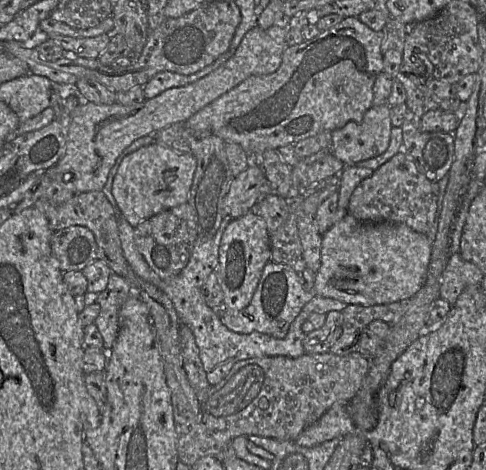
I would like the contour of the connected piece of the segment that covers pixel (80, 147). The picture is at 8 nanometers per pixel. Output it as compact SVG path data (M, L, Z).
M287 21L268 29L258 26L246 32L235 53L218 68L185 86L170 88L134 106L95 104L81 99L74 109L63 156L54 165L66 182L73 182L75 194L102 191L108 174L120 154L138 138L174 123L185 121L206 105L252 76L273 73L281 64L286 44Z

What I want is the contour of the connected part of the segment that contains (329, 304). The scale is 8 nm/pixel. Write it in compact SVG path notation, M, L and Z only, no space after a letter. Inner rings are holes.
M121 214L117 219L119 237L126 260L140 278L154 284L170 298L180 323L187 325L194 335L195 343L199 349L199 357L210 385L220 383L228 375L233 365L241 360L267 356L285 356L289 358L302 356L305 354L303 340L306 336L302 330L302 325L309 316L313 313L327 314L330 311L341 312L347 306L344 302L333 298L314 296L302 308L301 312L291 323L287 335L282 339L277 339L260 332L240 334L228 329L222 323L215 309L209 307L205 303L201 294L201 285L205 283L208 276L219 265L219 246L223 232L231 219L233 219L231 216L225 216L223 218L218 231L212 239L208 241L196 239L187 265L178 275L169 279L162 279L147 264L135 245L134 228L129 224L125 217Z

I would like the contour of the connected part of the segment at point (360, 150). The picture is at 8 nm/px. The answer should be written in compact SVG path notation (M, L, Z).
M390 105L369 108L360 122L349 121L331 132L332 153L346 165L355 165L382 154L390 142Z

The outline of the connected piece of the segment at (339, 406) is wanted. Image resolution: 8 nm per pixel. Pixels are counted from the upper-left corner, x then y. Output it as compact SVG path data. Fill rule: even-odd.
M335 403L316 422L303 430L295 443L303 447L314 447L357 431L348 413L347 403Z

